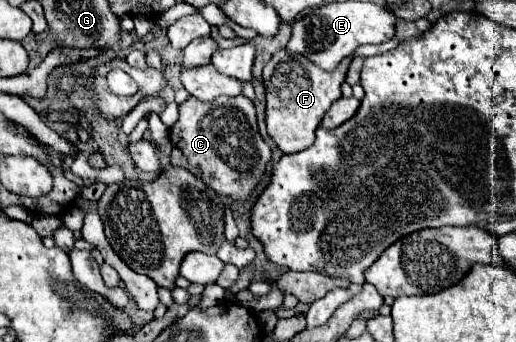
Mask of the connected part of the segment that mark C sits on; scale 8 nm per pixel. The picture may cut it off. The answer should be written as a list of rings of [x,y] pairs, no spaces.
[[[190,96],[178,106],[180,118],[170,128],[172,152],[170,162],[182,166],[200,178],[218,194],[226,194],[234,200],[244,200],[260,182],[272,150],[258,134],[256,110],[246,96],[220,96],[212,102],[202,102]]]

